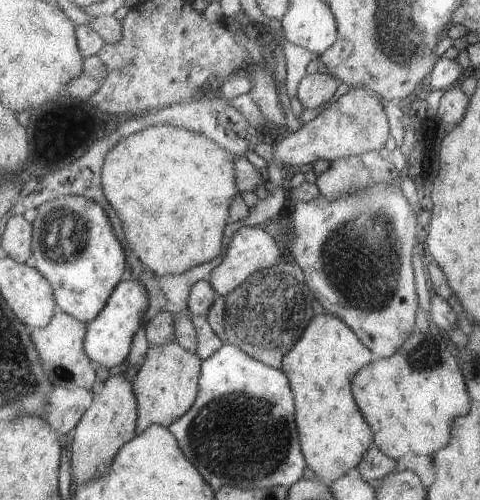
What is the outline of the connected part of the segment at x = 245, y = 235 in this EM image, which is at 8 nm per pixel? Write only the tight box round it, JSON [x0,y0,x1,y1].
[209,225,287,296]

